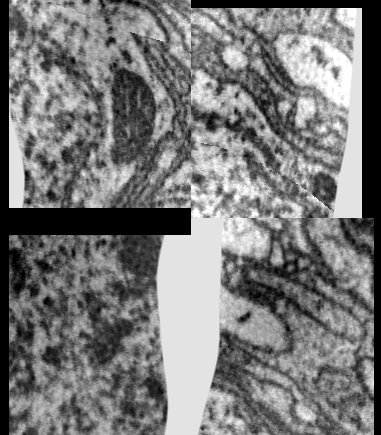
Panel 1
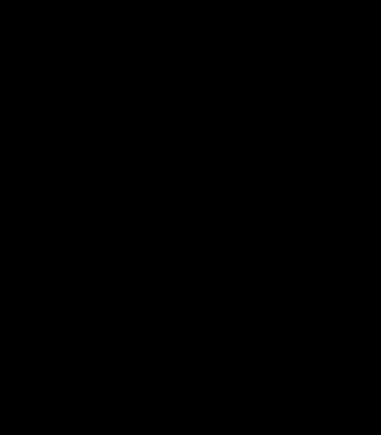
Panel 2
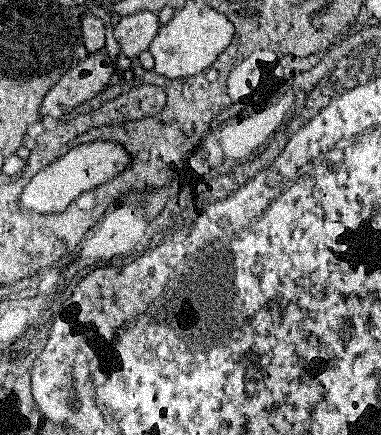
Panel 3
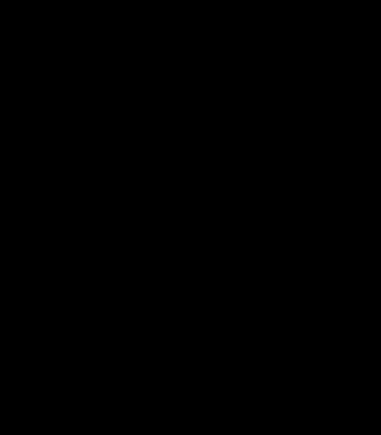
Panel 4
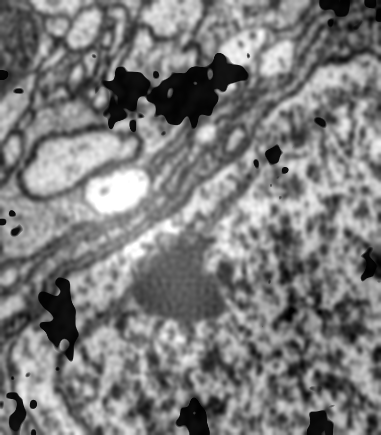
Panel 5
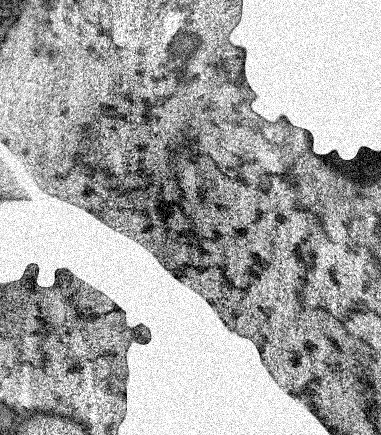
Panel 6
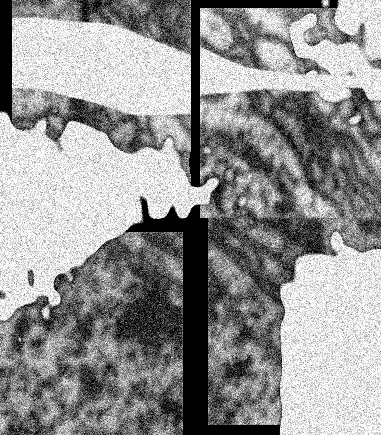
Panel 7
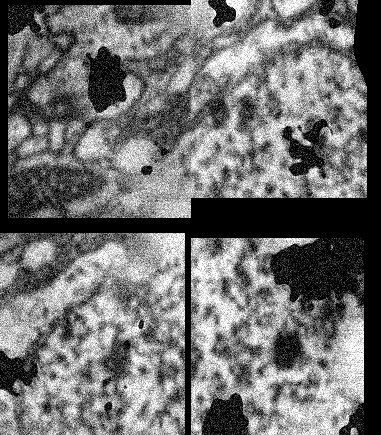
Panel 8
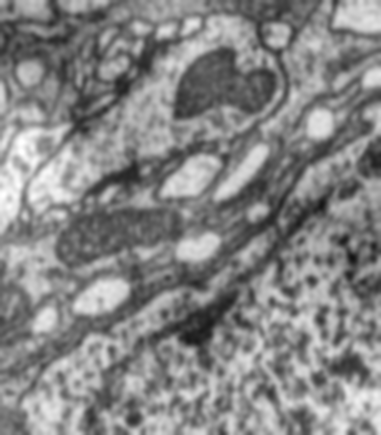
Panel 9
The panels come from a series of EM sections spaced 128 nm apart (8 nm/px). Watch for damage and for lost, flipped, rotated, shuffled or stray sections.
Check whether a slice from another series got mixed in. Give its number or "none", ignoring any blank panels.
6

